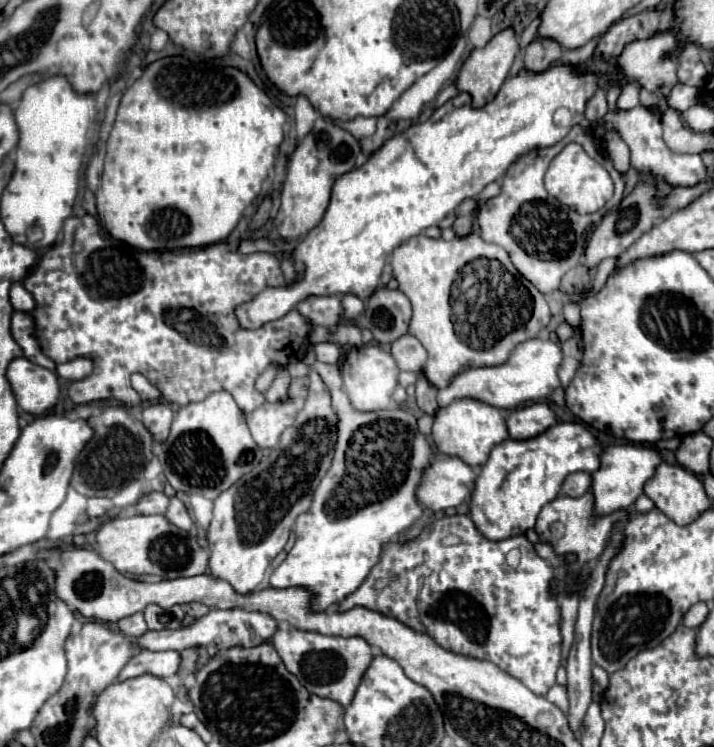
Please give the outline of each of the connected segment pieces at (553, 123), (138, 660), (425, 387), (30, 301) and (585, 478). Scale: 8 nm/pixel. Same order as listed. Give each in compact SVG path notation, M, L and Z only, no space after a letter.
M553 65L543 73L531 73L521 67L515 75L507 77L497 97L475 109L471 107L471 95L459 93L425 121L411 125L405 133L385 141L373 157L359 169L339 177L331 191L331 203L321 223L295 247L293 261L297 269L297 281L289 287L271 287L261 291L253 301L237 307L237 317L243 327L257 329L267 321L275 321L289 313L301 299L309 295L333 295L355 293L367 299L379 285L379 277L385 259L407 239L419 235L419 231L437 225L445 215L455 211L465 199L477 197L485 185L497 181L507 169L535 147L551 147L561 141L569 129L577 123L585 123L585 105L599 89L599 75L591 71L577 71L575 65Z
M143 649L123 667L117 681L125 681L131 677L139 677L143 673L151 673L157 677L171 677L179 671L181 653L179 651L149 651Z
M419 377L415 387L417 387L417 405L425 413L433 415L439 409L439 405L437 405L437 387L433 387L425 377Z
M15 283L11 287L11 305L19 311L33 311L35 309L35 299L31 297L31 293L21 285L21 283Z
M571 473L561 487L561 495L581 497L583 493L589 491L589 487L591 487L591 475L589 473Z

